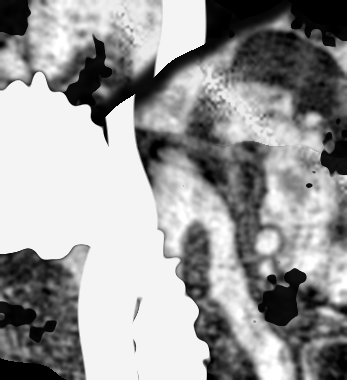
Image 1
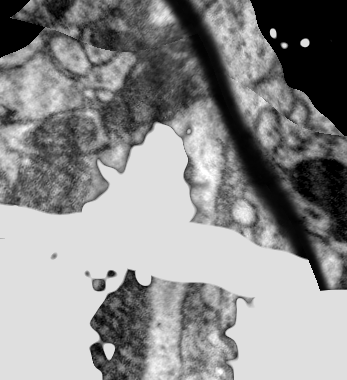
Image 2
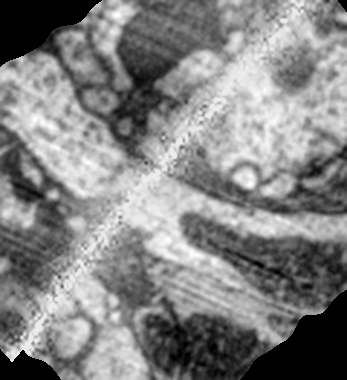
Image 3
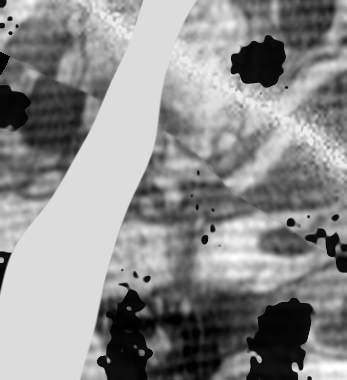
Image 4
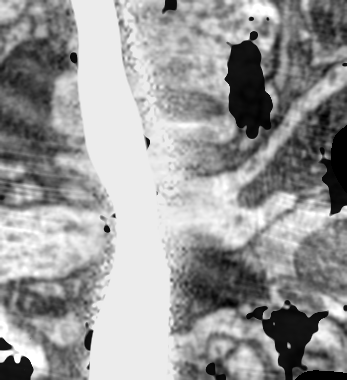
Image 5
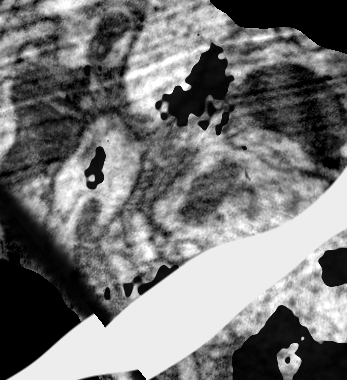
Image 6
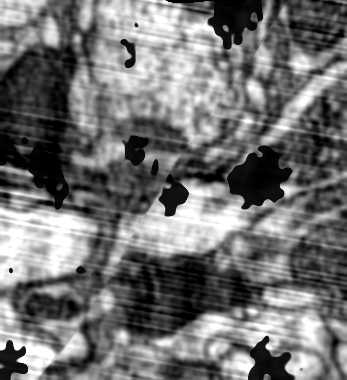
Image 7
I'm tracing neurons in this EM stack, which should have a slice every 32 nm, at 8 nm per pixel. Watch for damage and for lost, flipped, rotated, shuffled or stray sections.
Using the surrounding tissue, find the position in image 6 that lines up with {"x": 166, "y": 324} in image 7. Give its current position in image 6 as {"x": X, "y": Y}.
{"x": 22, "y": 96}

